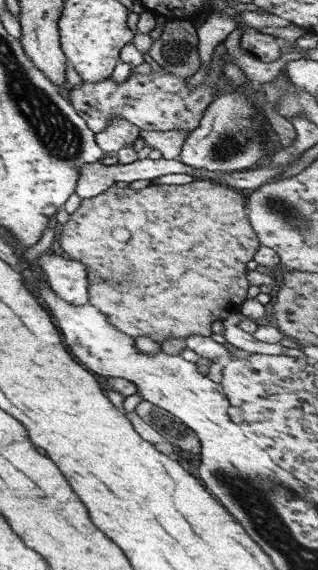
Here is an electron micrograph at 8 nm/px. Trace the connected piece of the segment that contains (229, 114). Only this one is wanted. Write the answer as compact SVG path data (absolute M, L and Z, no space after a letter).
M225 93L203 111L198 126L193 128L181 146L177 161L196 170L237 172L263 164L265 151L275 133L261 110L252 107L243 93Z

